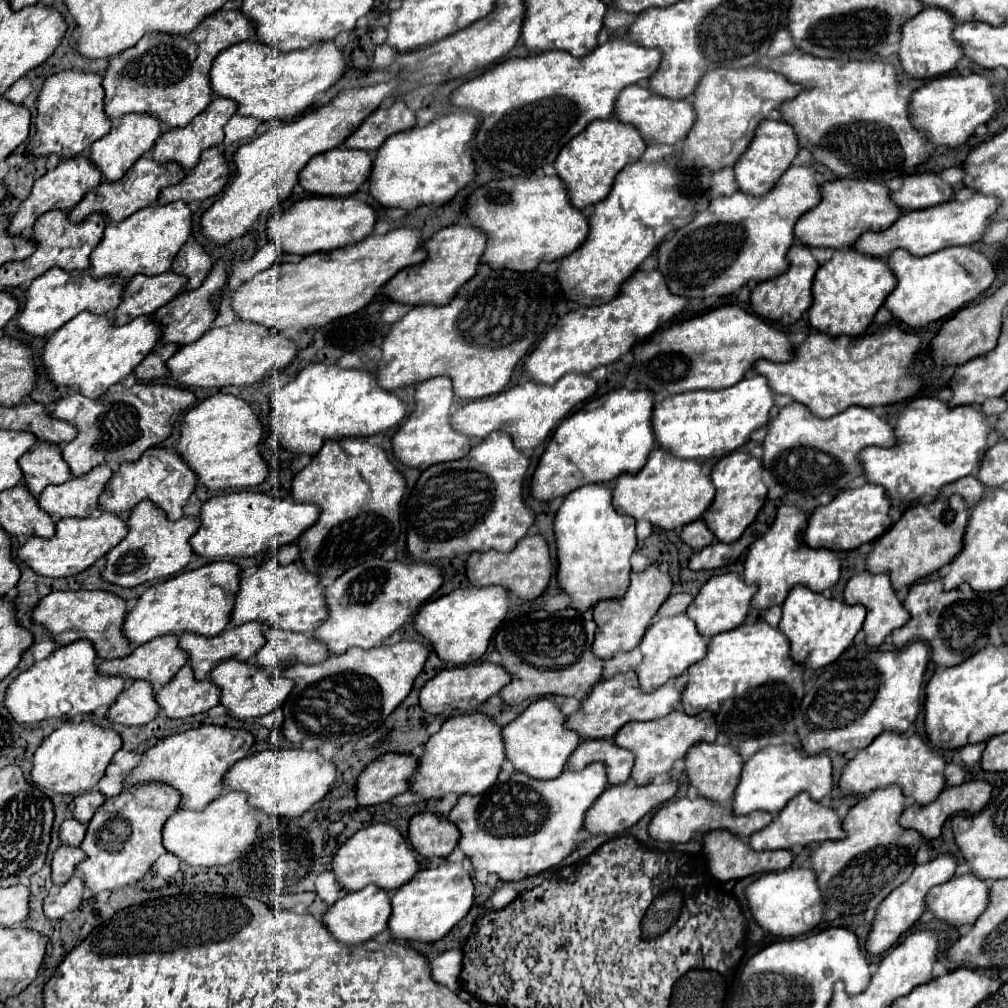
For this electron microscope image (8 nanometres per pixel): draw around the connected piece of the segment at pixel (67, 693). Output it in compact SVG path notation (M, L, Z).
M76 640L68 646L56 648L48 658L36 662L22 672L6 690L4 706L18 724L36 724L44 720L64 720L74 714L90 714L100 706L110 706L124 688L120 676L102 676L96 670L98 658L88 640Z

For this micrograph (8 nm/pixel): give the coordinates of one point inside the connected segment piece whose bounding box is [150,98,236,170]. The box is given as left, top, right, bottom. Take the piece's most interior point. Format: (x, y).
(184, 145)

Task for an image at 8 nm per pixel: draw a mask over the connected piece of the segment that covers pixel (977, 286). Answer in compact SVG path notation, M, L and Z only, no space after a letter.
M970 246L944 248L922 258L912 256L906 250L894 250L886 262L890 270L894 270L898 286L890 292L890 298L886 298L884 306L894 318L908 324L910 328L922 328L928 322L952 316L986 292L996 278L988 258Z

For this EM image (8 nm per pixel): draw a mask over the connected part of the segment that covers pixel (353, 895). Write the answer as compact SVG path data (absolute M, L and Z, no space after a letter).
M370 884L358 892L350 892L346 894L342 900L338 900L336 904L332 904L328 908L328 912L324 914L322 922L324 926L334 934L334 938L338 938L344 944L362 944L366 940L372 940L376 934L384 932L388 928L388 918L390 918L390 898L388 892Z

